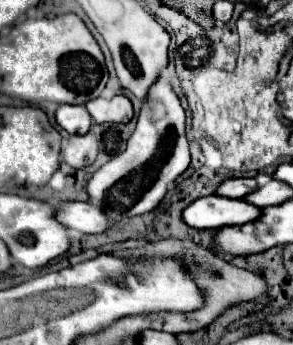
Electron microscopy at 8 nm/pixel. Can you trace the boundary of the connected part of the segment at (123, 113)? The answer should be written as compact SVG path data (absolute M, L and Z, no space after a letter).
M114 96L110 100L106 98L94 98L86 104L90 116L96 124L104 122L130 122L132 118L132 104L126 96Z

